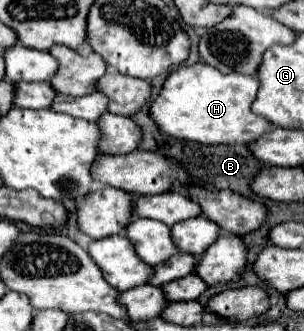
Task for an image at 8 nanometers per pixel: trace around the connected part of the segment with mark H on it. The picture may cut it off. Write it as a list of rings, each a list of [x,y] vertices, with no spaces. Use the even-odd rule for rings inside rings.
[[[205,62],[193,66],[181,64],[173,70],[157,98],[149,106],[149,116],[157,128],[179,140],[201,144],[249,144],[271,128],[265,118],[251,112],[251,102],[257,94],[257,78],[245,74],[221,74]]]

